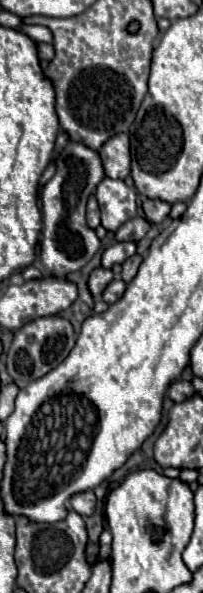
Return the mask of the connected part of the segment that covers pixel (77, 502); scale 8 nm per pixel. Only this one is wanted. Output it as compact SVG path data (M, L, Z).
M87 490L87 492L81 492L81 494L75 494L73 498L71 498L71 508L75 510L75 512L79 512L81 516L91 516L93 514L93 510L95 510L95 494L93 494L93 490Z

